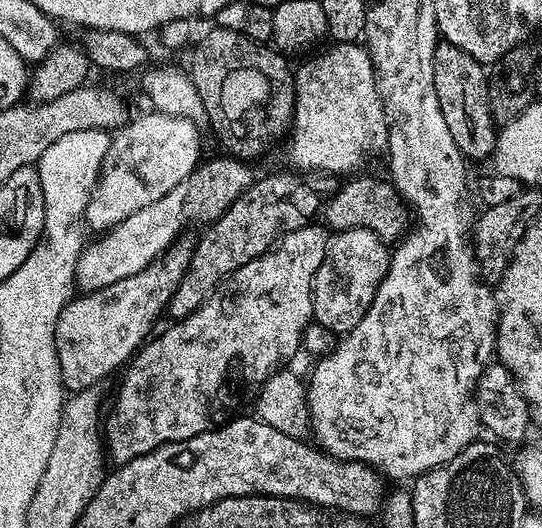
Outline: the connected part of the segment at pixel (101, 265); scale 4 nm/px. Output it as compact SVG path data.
M221 155L213 161L205 160L178 183L162 199L135 211L130 217L101 234L94 243L89 242L80 253L75 264L77 288L84 293L92 293L112 286L146 269L163 254L182 234L184 227L204 221L218 220L254 182L253 167L233 156Z

